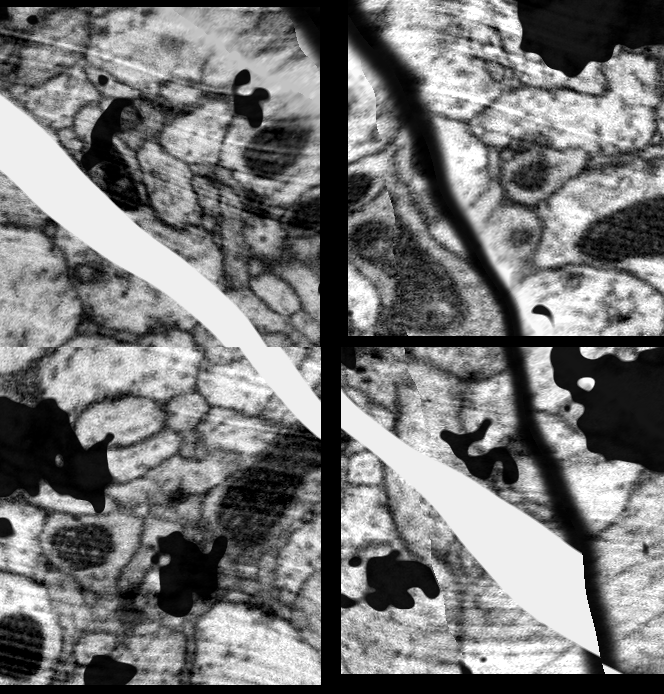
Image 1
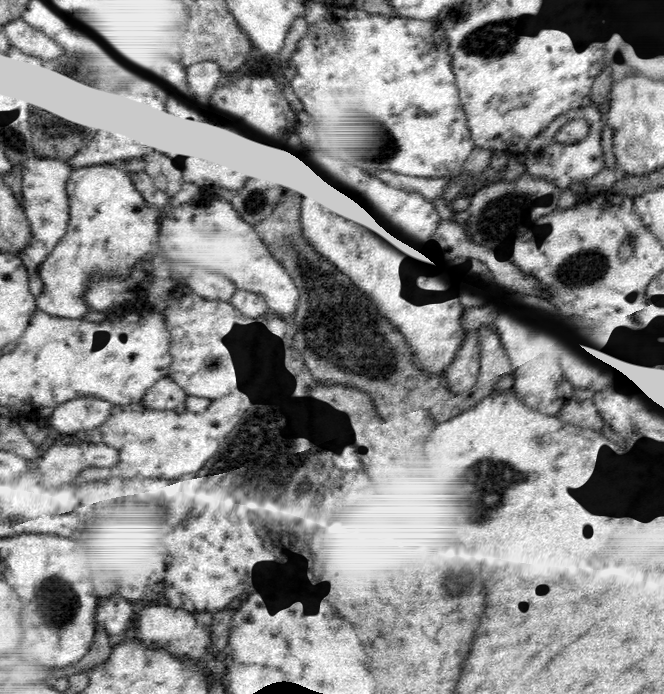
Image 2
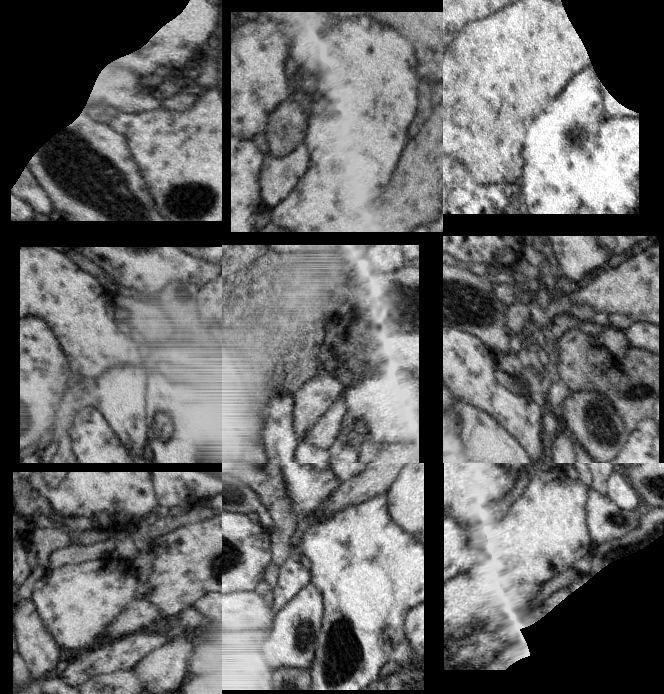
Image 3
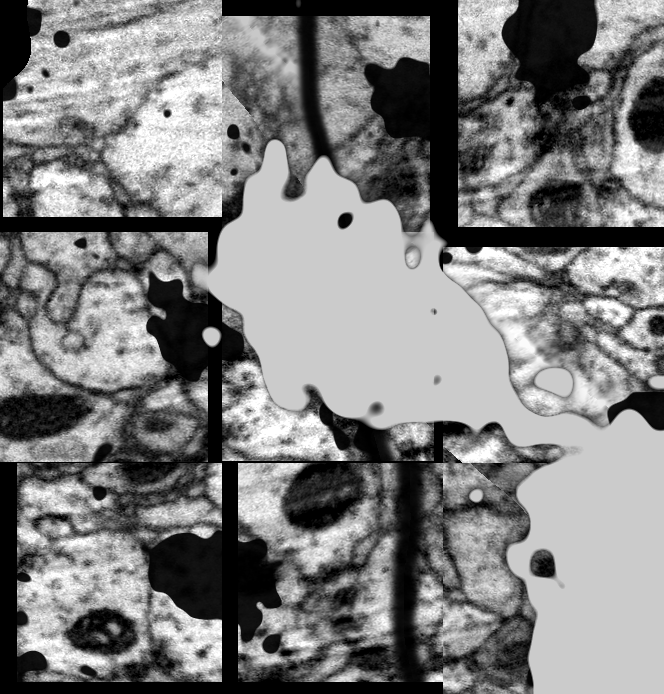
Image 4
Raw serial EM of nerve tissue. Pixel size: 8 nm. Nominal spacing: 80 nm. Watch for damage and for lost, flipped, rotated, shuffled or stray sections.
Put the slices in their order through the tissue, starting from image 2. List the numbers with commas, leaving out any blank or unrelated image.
2, 4, 1, 3

